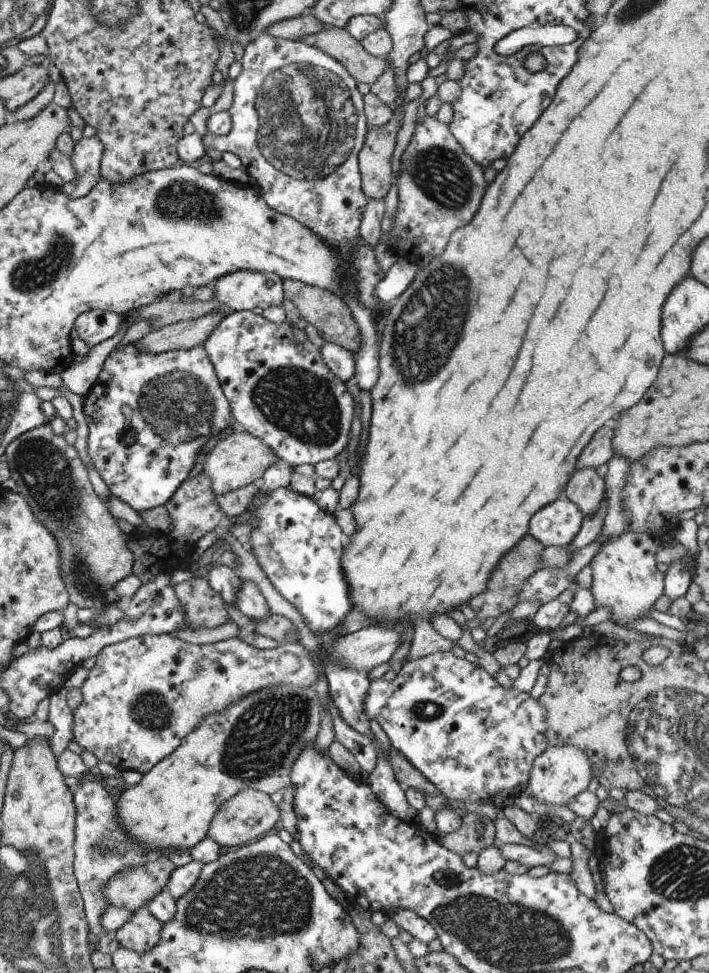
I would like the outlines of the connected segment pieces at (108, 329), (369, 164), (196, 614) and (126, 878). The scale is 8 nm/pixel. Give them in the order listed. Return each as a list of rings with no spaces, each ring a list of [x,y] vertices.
[[[91,309],[77,316],[72,327],[88,350],[91,350],[95,344],[111,338],[120,324],[121,318],[114,312]]]
[[[395,107],[392,111],[387,124],[368,128],[357,154],[361,188],[368,200],[383,199],[393,182],[391,154],[395,136],[401,127],[403,109]]]
[[[191,577],[178,583],[174,586],[174,593],[180,602],[181,610],[185,613],[186,624],[191,629],[215,628],[229,620],[224,601],[219,593],[207,584],[205,577]]]
[[[161,854],[142,865],[123,868],[103,884],[103,898],[108,905],[133,912],[146,906],[149,899],[165,888],[175,867],[168,857]]]

